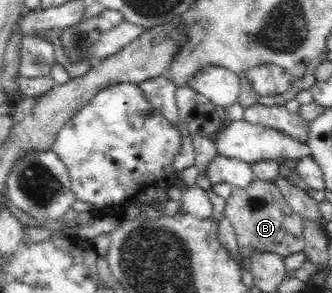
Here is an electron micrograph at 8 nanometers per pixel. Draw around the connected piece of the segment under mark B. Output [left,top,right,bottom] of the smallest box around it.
[223,178,305,268]

